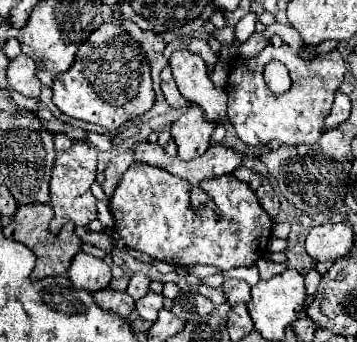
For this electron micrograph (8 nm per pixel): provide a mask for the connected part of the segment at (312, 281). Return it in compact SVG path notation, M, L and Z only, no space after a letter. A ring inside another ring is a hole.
M313 266L308 274L304 277L306 287L306 299L304 302L304 310L300 313L300 317L302 317L302 315L306 315L305 310L313 301L320 280L321 276L315 269L315 266Z

